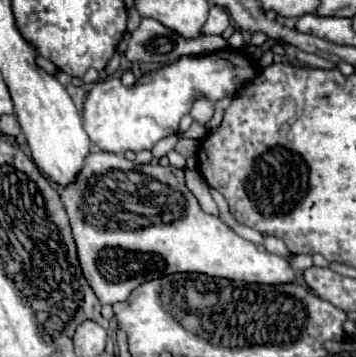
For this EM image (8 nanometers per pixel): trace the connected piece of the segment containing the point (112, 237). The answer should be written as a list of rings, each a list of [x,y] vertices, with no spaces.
[[[94,151],[84,161],[80,175],[70,185],[58,187],[58,195],[68,213],[72,237],[76,239],[82,275],[102,303],[120,303],[128,299],[140,283],[174,273],[206,273],[212,277],[266,285],[290,283],[294,279],[294,269],[284,257],[260,251],[254,243],[242,239],[224,221],[206,215],[200,209],[196,197],[186,187],[182,167],[164,167],[154,163],[138,165],[136,161],[128,161],[122,153],[118,155],[108,151]]]

